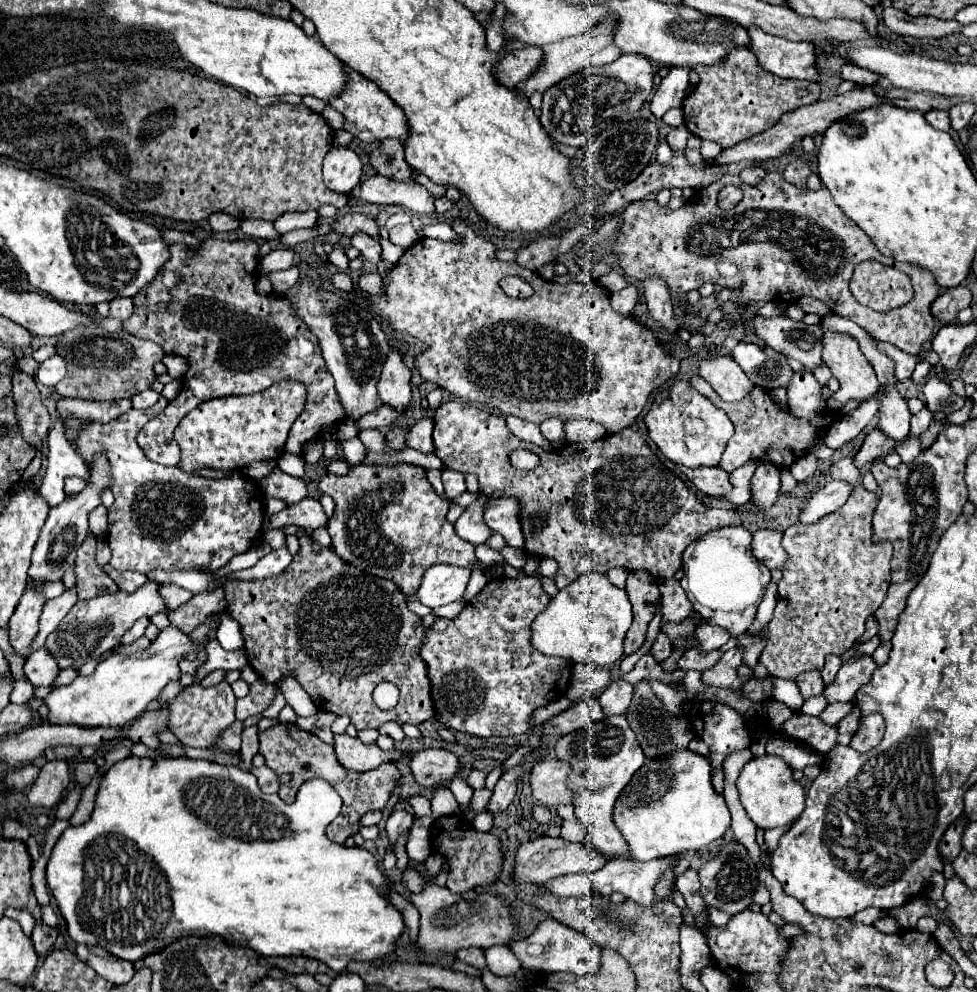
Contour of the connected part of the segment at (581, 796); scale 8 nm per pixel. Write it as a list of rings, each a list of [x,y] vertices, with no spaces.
[[[624,715],[604,717],[598,723],[592,723],[580,731],[564,735],[558,739],[556,747],[558,759],[568,759],[572,771],[568,775],[568,787],[574,795],[574,815],[580,819],[584,827],[588,827],[590,845],[594,851],[610,853],[610,855],[626,855],[628,845],[622,839],[620,831],[612,821],[612,807],[620,795],[620,791],[628,785],[632,775],[642,767],[646,761],[640,745]]]

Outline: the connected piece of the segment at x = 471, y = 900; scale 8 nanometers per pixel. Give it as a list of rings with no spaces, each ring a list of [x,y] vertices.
[[[426,883],[420,893],[410,897],[412,905],[420,911],[420,929],[418,939],[412,947],[418,947],[426,957],[426,963],[436,963],[440,953],[456,955],[458,949],[466,947],[482,947],[488,949],[492,945],[504,945],[512,933],[518,931],[514,925],[514,915],[510,915],[508,905],[490,893],[450,893],[446,887],[438,887],[434,883]]]

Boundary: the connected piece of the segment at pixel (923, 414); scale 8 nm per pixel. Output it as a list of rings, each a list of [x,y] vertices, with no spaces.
[[[926,409],[918,411],[916,415],[912,415],[912,419],[910,419],[910,435],[920,437],[928,429],[930,421],[932,421],[932,413],[926,411]]]

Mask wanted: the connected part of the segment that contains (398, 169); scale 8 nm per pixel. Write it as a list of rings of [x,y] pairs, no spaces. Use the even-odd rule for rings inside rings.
[[[396,139],[380,141],[380,147],[370,155],[370,163],[376,169],[376,173],[384,177],[412,181],[412,169],[404,159],[404,147]]]

